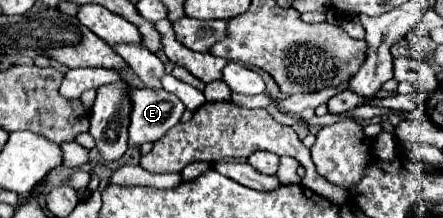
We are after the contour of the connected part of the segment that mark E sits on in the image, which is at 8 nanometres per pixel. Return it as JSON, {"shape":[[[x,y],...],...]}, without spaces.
{"shape":[[[130,88],[130,148],[140,148],[144,142],[158,142],[170,128],[180,124],[186,110],[182,100],[166,90]]]}

